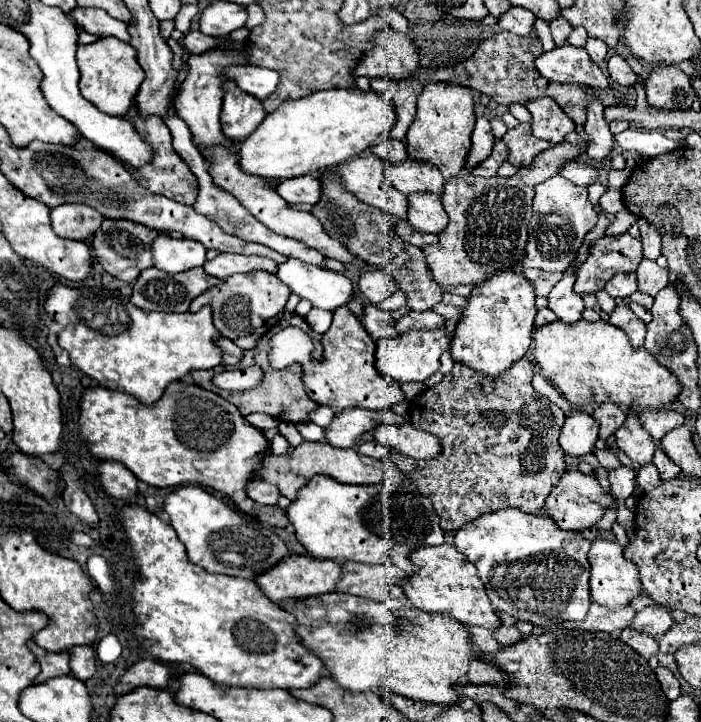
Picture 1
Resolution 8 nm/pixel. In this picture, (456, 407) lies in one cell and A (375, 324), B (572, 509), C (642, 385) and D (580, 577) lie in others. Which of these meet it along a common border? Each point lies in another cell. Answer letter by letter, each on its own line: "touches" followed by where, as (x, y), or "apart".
A: apart
B: touches (551, 489)
C: touches (533, 362)
D: touches (501, 509)

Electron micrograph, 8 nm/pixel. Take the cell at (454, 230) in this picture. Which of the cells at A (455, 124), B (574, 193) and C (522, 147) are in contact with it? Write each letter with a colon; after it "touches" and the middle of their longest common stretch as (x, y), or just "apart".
A: touches (454, 177)
B: touches (530, 216)
C: touches (535, 157)

